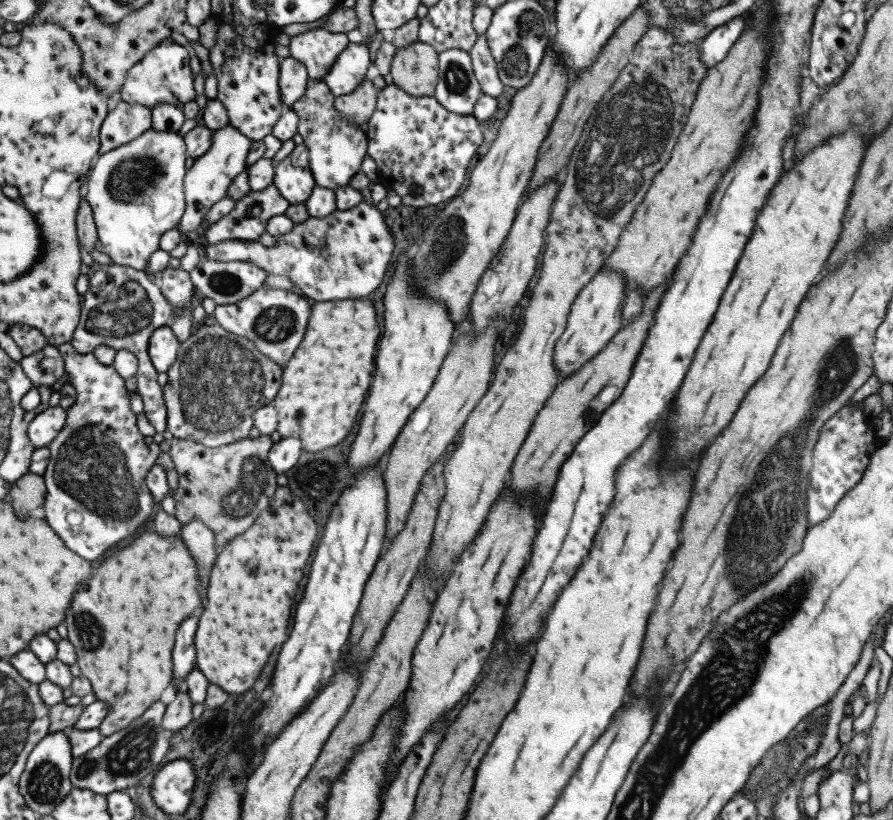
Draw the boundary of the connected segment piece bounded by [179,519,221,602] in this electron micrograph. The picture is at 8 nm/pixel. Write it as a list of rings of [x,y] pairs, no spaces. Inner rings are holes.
[[[193,519],[191,523],[182,525],[180,532],[183,544],[187,544],[189,552],[193,553],[197,564],[199,564],[199,572],[203,576],[203,600],[207,602],[207,586],[209,586],[209,570],[215,564],[215,558],[221,552],[218,548],[218,538],[215,530],[209,529],[201,519]]]

